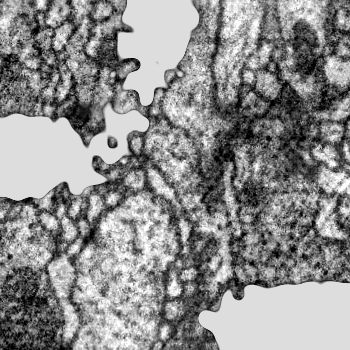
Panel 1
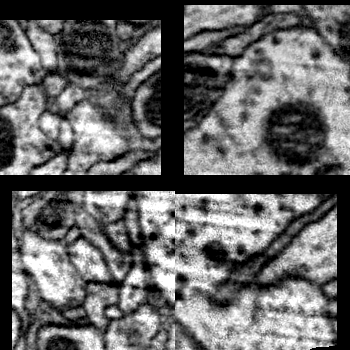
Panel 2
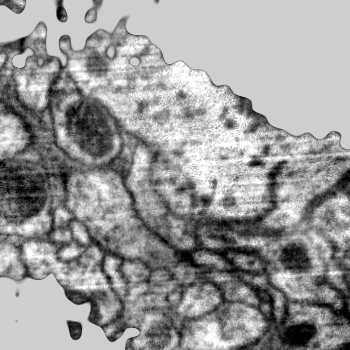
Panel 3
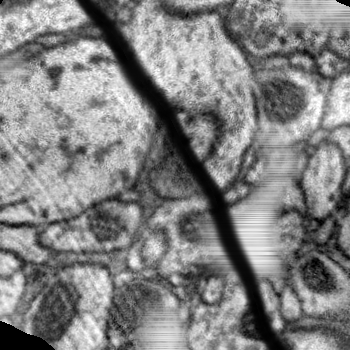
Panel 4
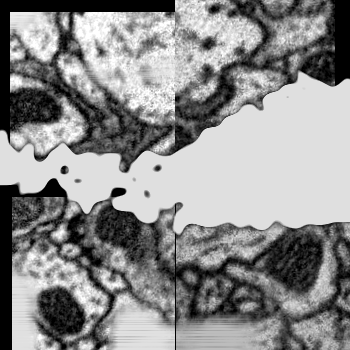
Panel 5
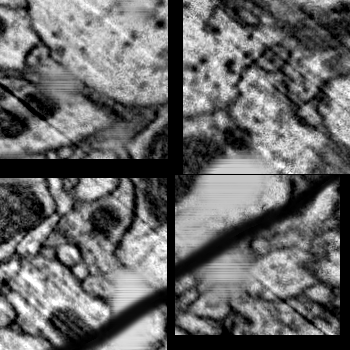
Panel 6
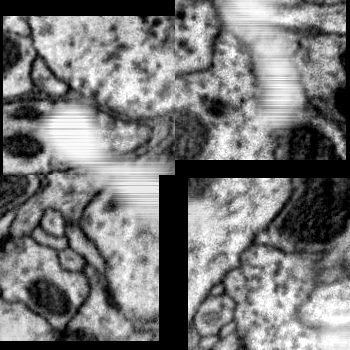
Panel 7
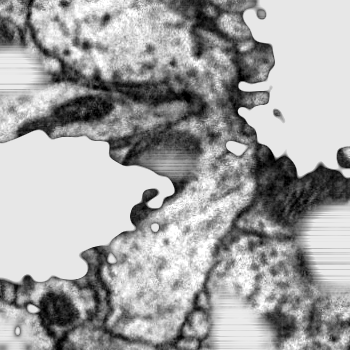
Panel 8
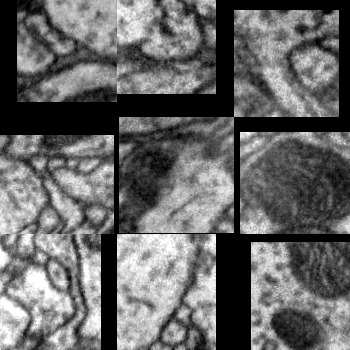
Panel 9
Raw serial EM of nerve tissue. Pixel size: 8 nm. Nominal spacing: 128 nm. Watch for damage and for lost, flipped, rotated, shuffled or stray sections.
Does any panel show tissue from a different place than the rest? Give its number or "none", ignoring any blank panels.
1

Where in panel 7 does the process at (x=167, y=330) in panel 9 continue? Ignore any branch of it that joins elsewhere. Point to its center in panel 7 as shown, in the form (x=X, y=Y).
(x=212, y=316)

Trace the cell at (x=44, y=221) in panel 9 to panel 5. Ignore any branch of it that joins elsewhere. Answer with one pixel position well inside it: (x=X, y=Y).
(x=118, y=234)

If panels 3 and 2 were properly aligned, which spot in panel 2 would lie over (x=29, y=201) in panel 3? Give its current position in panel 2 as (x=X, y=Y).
(x=86, y=66)

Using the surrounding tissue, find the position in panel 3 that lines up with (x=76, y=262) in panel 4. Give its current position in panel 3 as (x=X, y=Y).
(x=41, y=112)

